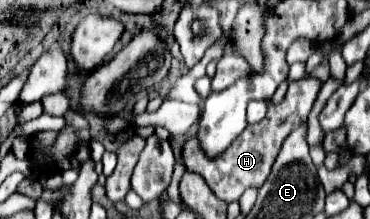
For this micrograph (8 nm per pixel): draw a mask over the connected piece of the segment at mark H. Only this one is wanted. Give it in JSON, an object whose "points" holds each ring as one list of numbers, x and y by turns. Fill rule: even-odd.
{"points":[[300,78,290,82,290,88,286,92,284,102,280,104,268,104,268,112,266,116,252,126,246,126,244,132,230,144,230,148,218,156,216,160,208,160,204,156,204,152,198,146,196,138,188,138,184,144,184,164,190,172,198,172,202,174,202,178,208,182,208,186,212,188,212,192,224,200,224,202,234,202,238,200,246,188,260,188,264,184,264,180,270,174,270,168,280,152,282,142,288,138,288,134,302,126,308,118,308,112,318,96,320,90,320,80,314,78]]}

